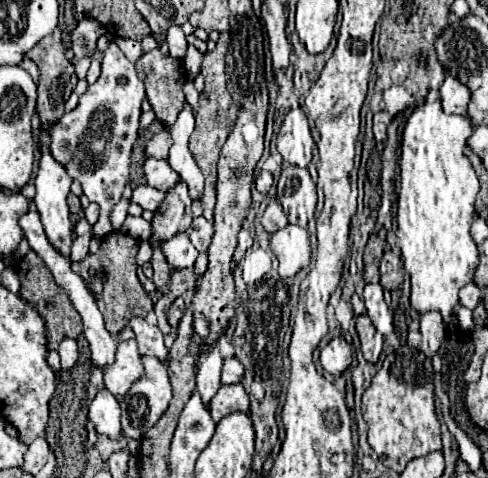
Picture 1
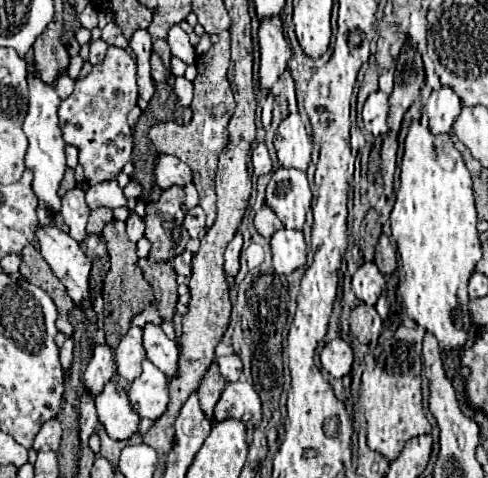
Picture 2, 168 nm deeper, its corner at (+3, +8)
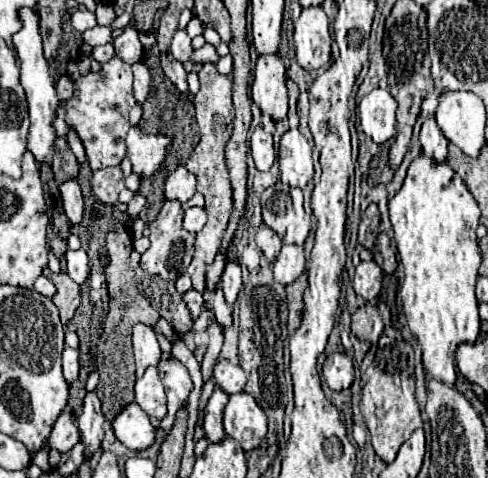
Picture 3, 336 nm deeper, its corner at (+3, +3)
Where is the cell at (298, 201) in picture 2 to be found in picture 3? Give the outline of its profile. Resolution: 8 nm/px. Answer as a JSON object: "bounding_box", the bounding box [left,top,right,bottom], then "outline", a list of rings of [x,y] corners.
{"bounding_box":[261,181,311,245],"outline":[[[281,181],[267,187],[261,195],[263,207],[263,223],[271,227],[283,243],[303,245],[311,219],[303,211],[303,191],[297,187],[289,187]]]}

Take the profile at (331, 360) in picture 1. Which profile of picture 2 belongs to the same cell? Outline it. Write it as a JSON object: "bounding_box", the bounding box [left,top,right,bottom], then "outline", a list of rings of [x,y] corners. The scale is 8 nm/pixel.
{"bounding_box":[321,338,353,378],"outline":[[[341,338],[327,342],[325,348],[321,350],[321,368],[329,372],[329,376],[333,378],[347,376],[351,372],[351,364],[353,364],[351,346]]]}

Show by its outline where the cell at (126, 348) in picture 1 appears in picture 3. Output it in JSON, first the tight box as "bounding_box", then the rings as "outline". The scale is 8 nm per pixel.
{"bounding_box":[133,323,161,377],"outline":[[[141,323],[133,327],[133,351],[135,351],[135,365],[137,365],[135,375],[137,377],[141,377],[147,367],[157,365],[161,357],[161,349],[159,349],[153,327],[147,327]]]}

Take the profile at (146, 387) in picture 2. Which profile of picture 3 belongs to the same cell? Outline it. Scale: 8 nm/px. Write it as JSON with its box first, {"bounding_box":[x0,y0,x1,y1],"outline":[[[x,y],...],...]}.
{"bounding_box":[135,367,167,421],"outline":[[[149,367],[141,379],[135,381],[135,403],[153,419],[161,421],[167,415],[165,389],[155,367]]]}

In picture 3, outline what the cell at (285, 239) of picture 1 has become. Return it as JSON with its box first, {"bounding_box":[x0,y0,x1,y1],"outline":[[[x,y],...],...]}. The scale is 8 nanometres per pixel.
{"bounding_box":[273,245,305,285],"outline":[[[283,245],[275,263],[273,263],[273,273],[275,279],[281,285],[293,283],[301,273],[305,271],[305,253],[303,247],[299,245]]]}

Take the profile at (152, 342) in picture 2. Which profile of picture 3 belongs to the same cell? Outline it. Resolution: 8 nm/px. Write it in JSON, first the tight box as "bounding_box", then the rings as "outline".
{"bounding_box":[156,353,193,431],"outline":[[[161,353],[161,361],[159,361],[157,369],[161,373],[161,383],[163,383],[165,393],[167,393],[169,411],[167,411],[167,417],[159,423],[156,430],[169,431],[173,421],[175,421],[177,409],[183,407],[187,397],[189,397],[189,391],[191,391],[193,383],[189,379],[189,373],[187,373],[185,365],[181,365],[181,361],[173,357],[173,353]]]}

